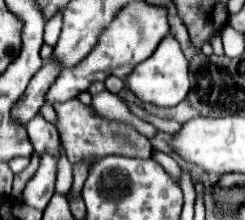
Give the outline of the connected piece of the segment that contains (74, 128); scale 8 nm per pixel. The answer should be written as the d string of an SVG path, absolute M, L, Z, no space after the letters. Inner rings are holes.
M70 99L68 103L60 103L54 107L58 113L58 131L60 131L60 141L68 153L68 161L72 165L86 161L88 167L92 167L94 163L98 163L100 159L108 157L108 155L122 155L122 157L132 157L132 159L148 159L152 145L150 141L138 133L132 125L122 123L122 121L114 121L114 119L106 119L102 115L98 115L90 105L80 103L78 99ZM112 123L118 123L116 129L112 129ZM114 135L128 135L130 143L122 143L118 139L114 139Z

